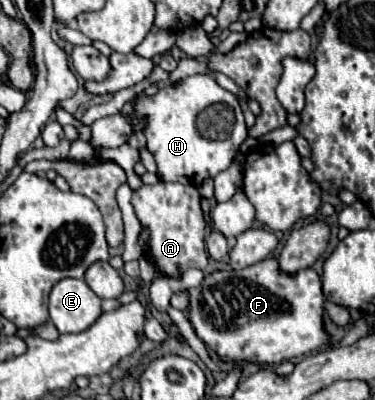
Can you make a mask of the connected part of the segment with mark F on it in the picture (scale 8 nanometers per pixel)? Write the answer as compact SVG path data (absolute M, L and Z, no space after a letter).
M267 257L241 271L233 271L233 269L211 271L203 277L199 287L187 289L187 295L189 295L187 319L195 335L209 349L213 349L223 363L231 363L231 365L259 363L263 367L273 367L293 357L317 353L317 349L321 349L327 343L327 335L323 331L325 295L321 289L321 277L313 267L295 273L285 273L279 269L277 257Z

